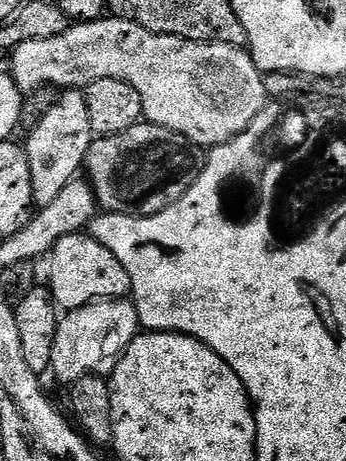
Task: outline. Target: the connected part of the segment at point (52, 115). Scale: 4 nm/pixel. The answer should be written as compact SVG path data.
M78 89L63 90L56 105L52 105L52 109L48 109L44 117L40 117L35 127L29 128L27 135L30 136L24 139L24 146L28 169L32 169L32 197L38 207L52 205L52 201L60 197L64 185L79 178L80 172L86 166L88 149L96 138L92 120L88 117L88 101L85 94Z

